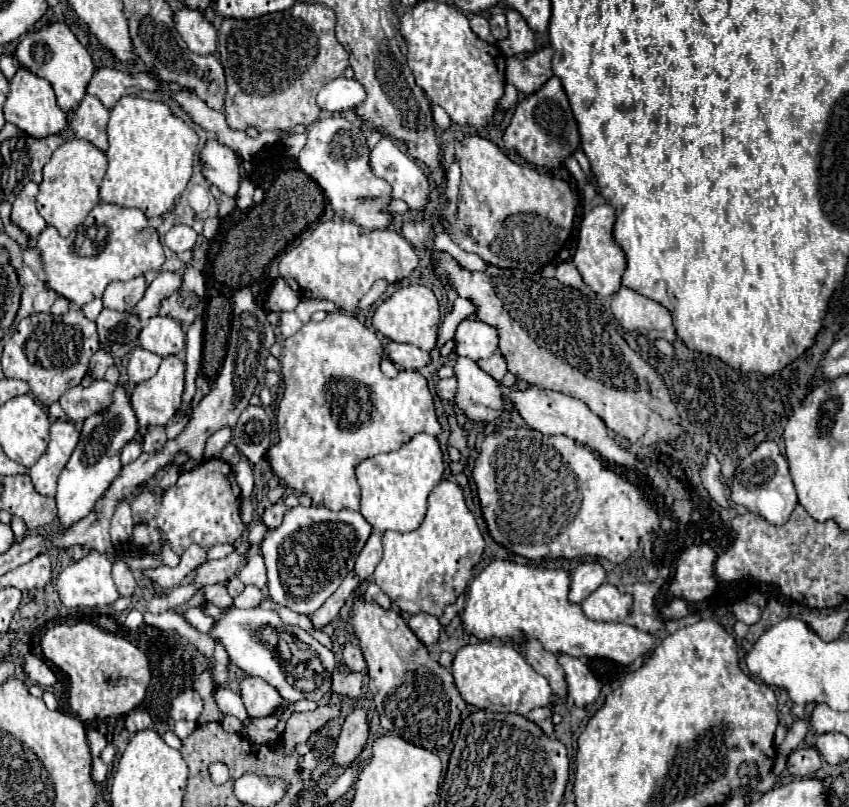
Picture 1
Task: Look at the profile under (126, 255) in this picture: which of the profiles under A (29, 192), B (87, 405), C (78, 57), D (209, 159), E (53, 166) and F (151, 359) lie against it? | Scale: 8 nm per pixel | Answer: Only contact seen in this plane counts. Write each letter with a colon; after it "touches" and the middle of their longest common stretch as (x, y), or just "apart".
A: touches (39, 234)
B: apart
C: apart
D: apart
E: touches (76, 227)
F: apart

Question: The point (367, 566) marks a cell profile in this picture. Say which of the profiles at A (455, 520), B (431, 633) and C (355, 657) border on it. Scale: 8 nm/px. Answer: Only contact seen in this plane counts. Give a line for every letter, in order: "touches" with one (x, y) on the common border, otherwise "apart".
A: touches (381, 556)
B: apart
C: apart

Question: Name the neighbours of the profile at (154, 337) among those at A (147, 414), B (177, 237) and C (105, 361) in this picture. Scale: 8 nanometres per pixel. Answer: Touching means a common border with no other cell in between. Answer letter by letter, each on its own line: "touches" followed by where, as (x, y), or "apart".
A: touches (171, 354)
B: apart
C: apart

